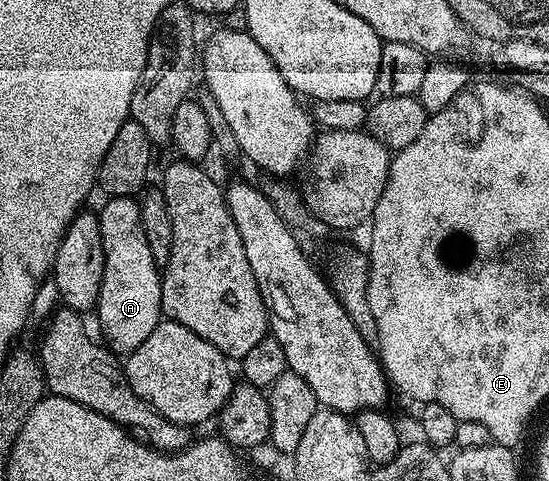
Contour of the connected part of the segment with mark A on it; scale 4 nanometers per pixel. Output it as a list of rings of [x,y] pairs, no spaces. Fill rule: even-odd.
[[[107,197],[97,211],[100,240],[104,240],[104,280],[96,307],[105,345],[115,355],[131,354],[163,321],[162,275],[140,224],[140,205],[134,198]],[[106,337],[106,338],[105,338]]]

